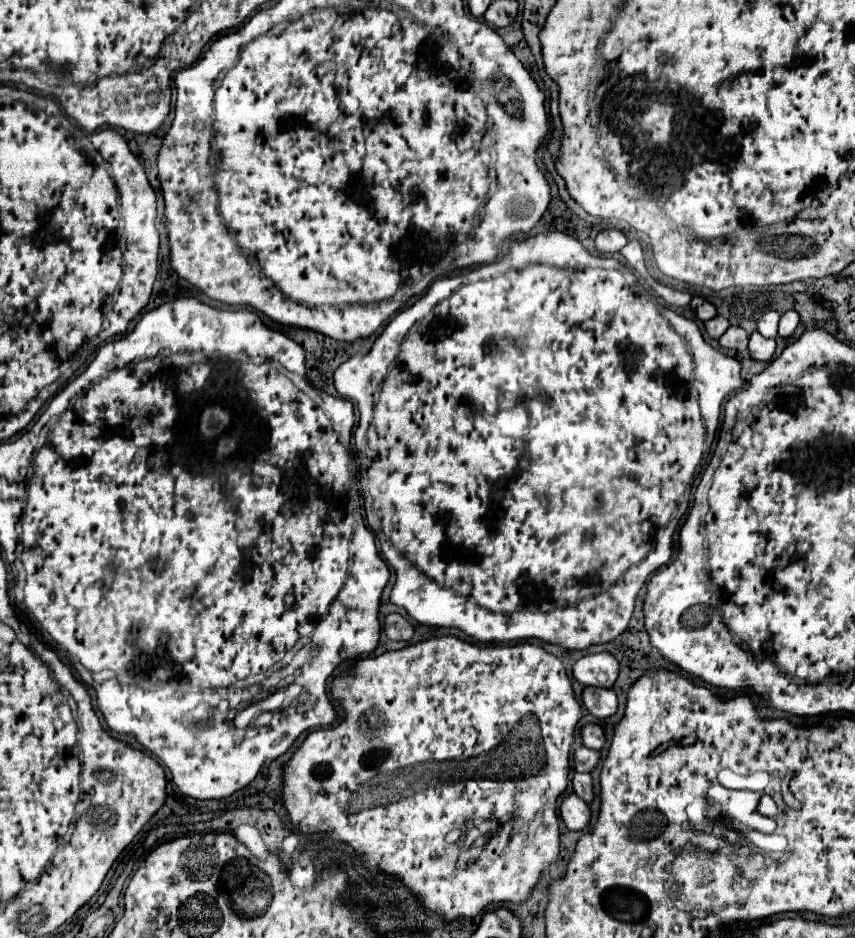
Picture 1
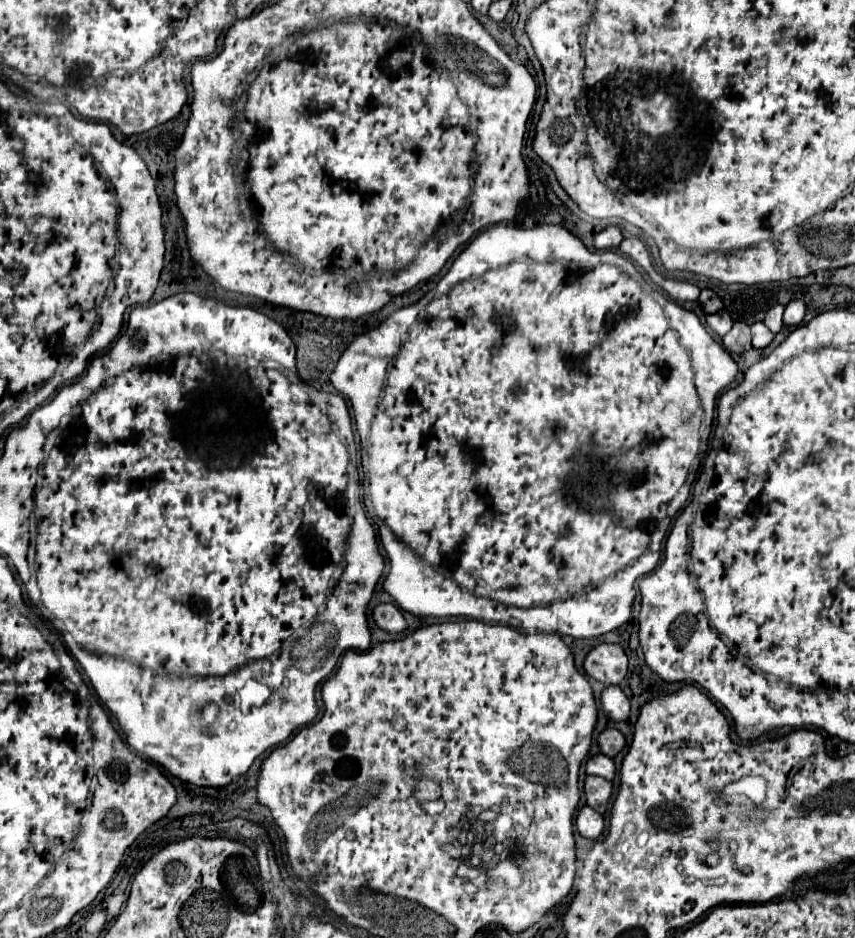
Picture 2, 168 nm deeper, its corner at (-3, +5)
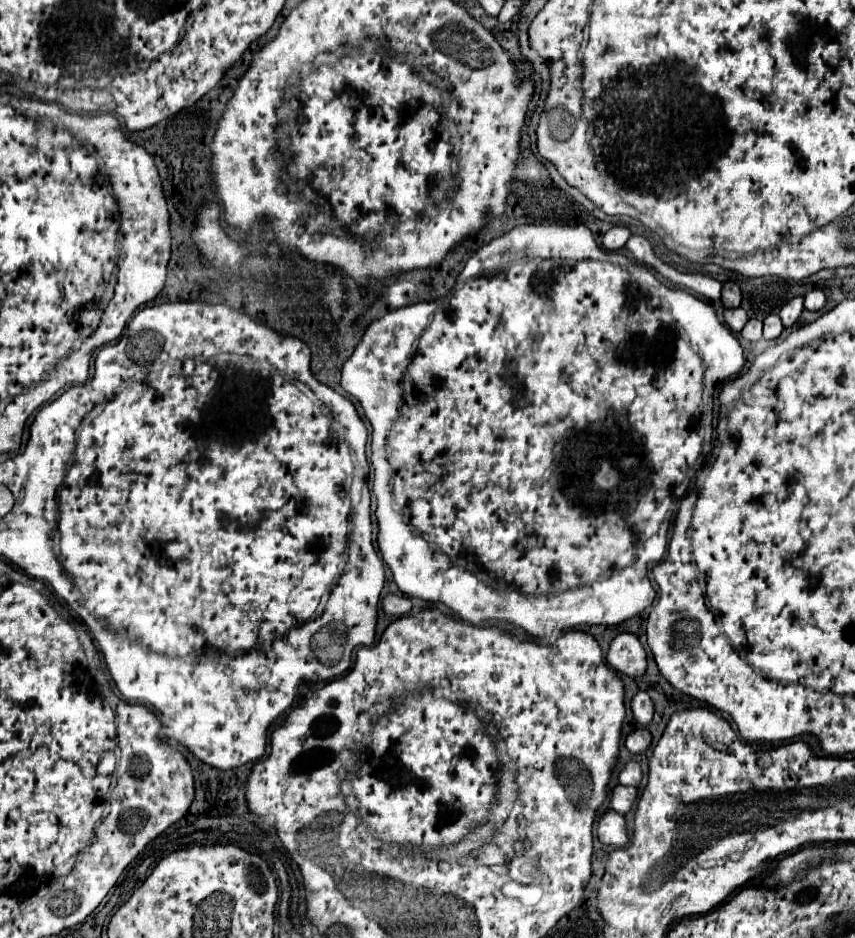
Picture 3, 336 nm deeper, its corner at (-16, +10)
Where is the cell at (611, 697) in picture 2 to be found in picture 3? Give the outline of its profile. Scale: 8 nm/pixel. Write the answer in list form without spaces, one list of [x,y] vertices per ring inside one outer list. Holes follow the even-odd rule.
[[[640,691],[634,699],[632,699],[632,713],[634,713],[634,719],[640,723],[640,725],[648,725],[654,717],[654,703],[650,699],[650,695],[646,691]]]

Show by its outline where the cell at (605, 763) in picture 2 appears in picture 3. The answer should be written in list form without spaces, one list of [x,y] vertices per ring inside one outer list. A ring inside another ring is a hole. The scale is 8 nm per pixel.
[[[630,761],[630,763],[622,769],[622,773],[620,773],[618,779],[620,779],[620,785],[638,787],[640,781],[642,781],[642,769],[640,769],[640,765],[638,765],[636,761]]]

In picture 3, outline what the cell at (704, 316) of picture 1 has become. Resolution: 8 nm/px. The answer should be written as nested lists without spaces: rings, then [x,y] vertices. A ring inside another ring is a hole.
[[[726,281],[722,285],[722,303],[724,303],[724,307],[736,309],[736,307],[740,307],[740,301],[742,301],[740,287],[734,281]]]

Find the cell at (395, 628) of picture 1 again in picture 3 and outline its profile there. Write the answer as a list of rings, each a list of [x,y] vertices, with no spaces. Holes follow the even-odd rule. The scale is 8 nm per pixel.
[[[388,593],[388,595],[382,599],[382,609],[384,609],[388,615],[402,617],[402,615],[408,615],[408,613],[410,613],[412,603],[410,603],[408,597],[402,597],[402,595],[396,595],[396,593]]]

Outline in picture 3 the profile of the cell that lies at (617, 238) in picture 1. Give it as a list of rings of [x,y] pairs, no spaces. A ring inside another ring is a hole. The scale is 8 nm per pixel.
[[[612,227],[606,235],[604,235],[604,239],[602,239],[602,245],[604,245],[604,249],[608,249],[608,251],[618,251],[620,247],[624,247],[626,245],[626,241],[628,241],[628,237],[630,237],[632,233],[630,233],[630,229],[626,229],[626,227]]]

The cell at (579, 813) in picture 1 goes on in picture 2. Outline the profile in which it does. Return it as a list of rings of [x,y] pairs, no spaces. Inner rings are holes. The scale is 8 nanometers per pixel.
[[[583,806],[579,810],[577,820],[575,820],[575,826],[577,826],[579,834],[585,836],[585,838],[597,838],[603,832],[603,828],[605,828],[603,816],[599,812],[591,810],[589,806]]]

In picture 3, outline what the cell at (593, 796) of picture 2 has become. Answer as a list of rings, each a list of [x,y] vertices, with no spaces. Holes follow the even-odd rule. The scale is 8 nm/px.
[[[618,785],[618,787],[614,787],[610,807],[612,807],[616,813],[626,815],[626,813],[630,811],[630,807],[634,805],[636,797],[638,797],[636,787],[624,787],[624,785]]]

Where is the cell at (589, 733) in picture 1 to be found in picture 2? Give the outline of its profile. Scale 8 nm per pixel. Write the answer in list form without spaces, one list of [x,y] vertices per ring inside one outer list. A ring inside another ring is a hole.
[[[605,728],[605,730],[599,734],[597,744],[599,744],[599,748],[601,748],[601,752],[603,752],[605,756],[615,758],[617,752],[625,746],[625,738],[623,738],[623,734],[621,734],[619,730],[615,730],[615,728]]]

